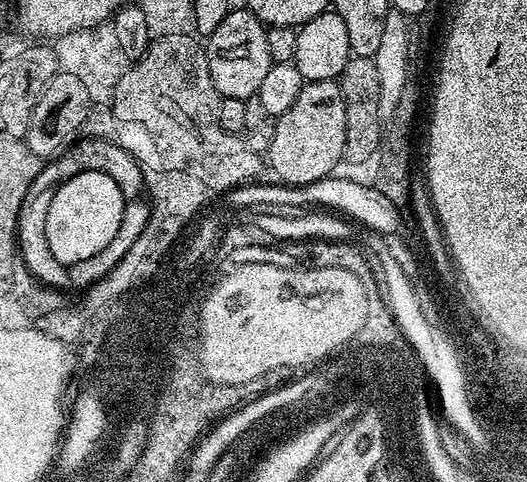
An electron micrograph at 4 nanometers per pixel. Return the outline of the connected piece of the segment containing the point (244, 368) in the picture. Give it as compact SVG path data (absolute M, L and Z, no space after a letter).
M275 264L245 266L215 287L204 317L212 378L244 380L260 370L273 374L280 366L309 368L348 347L355 327L363 329L363 295L341 264L293 272Z

